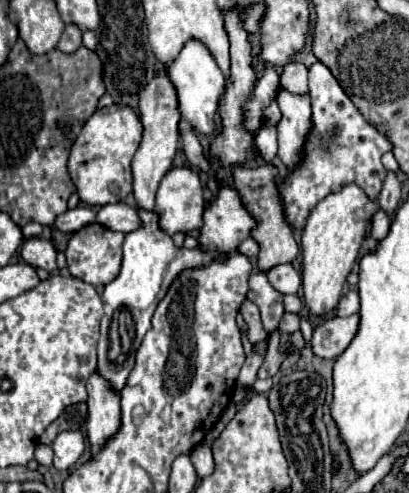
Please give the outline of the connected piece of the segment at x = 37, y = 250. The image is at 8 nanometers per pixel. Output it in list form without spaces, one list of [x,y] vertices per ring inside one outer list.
[[[43,237],[25,239],[21,243],[19,255],[23,257],[25,263],[33,265],[35,269],[45,269],[45,271],[57,269],[57,265],[55,265],[55,247],[49,239],[43,239]]]

